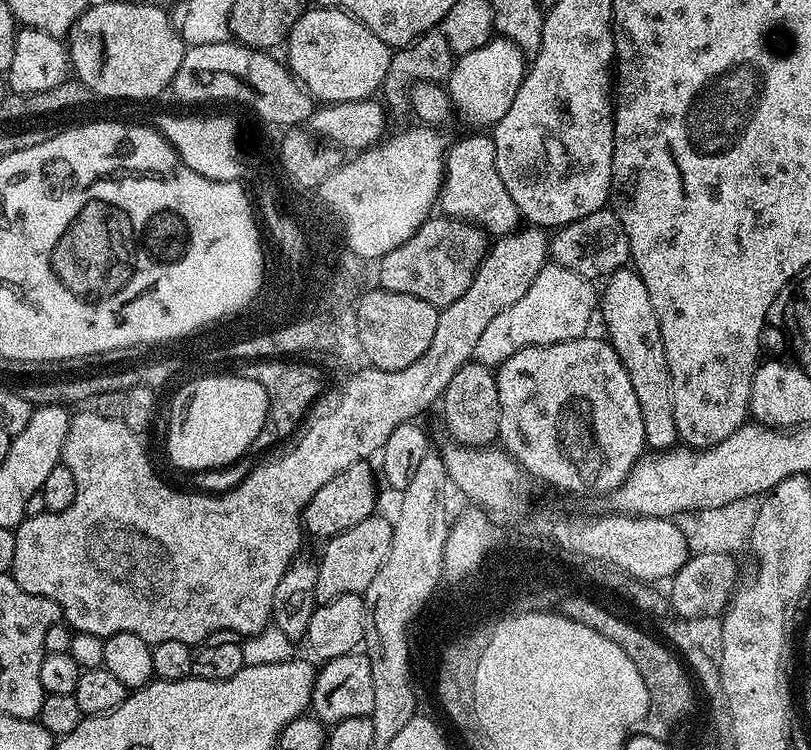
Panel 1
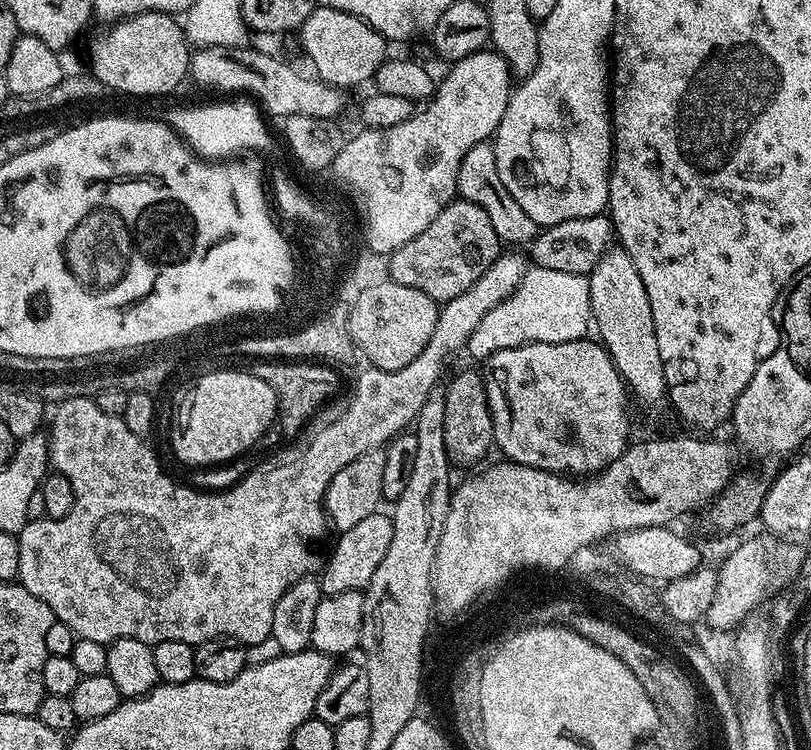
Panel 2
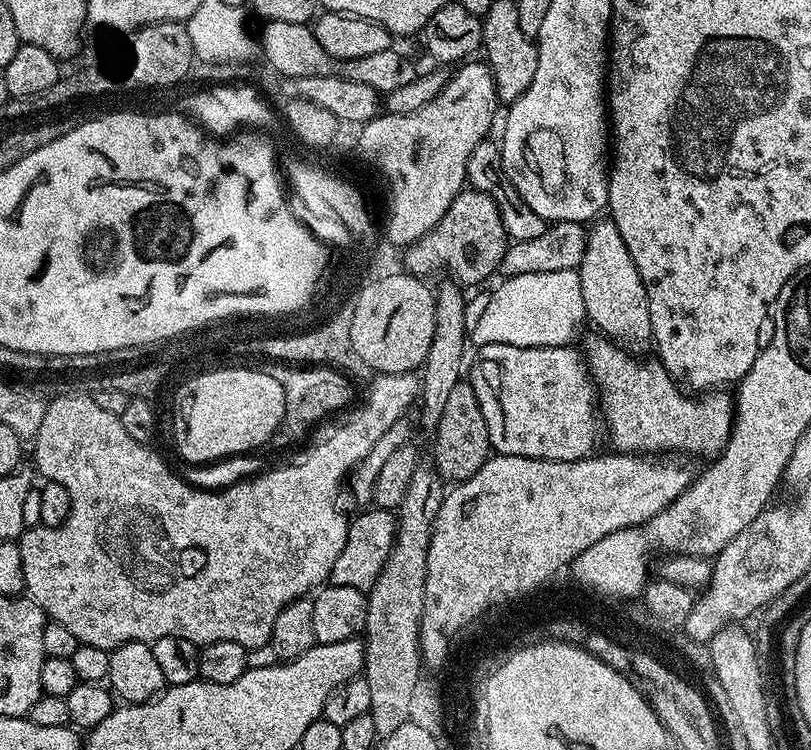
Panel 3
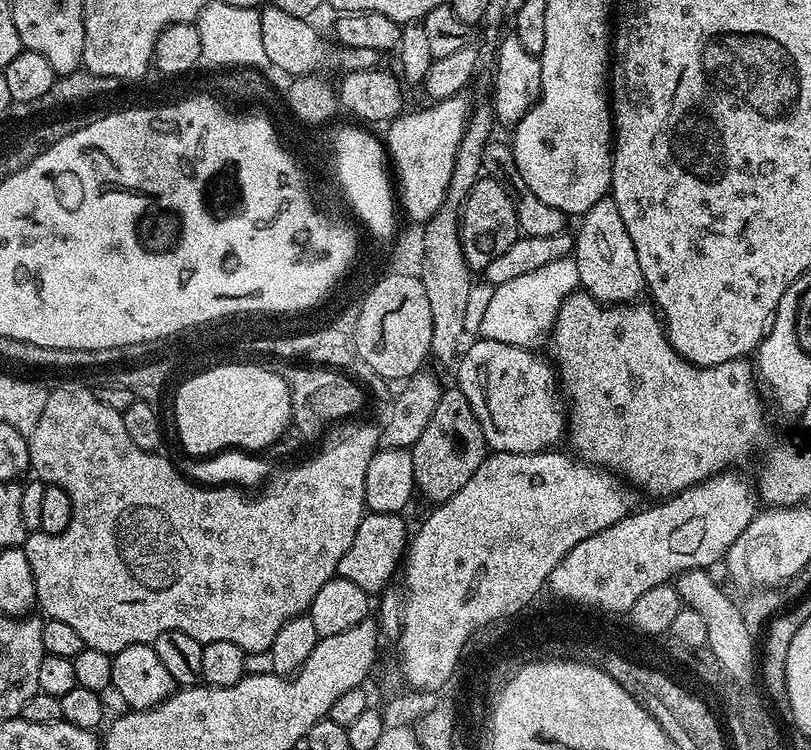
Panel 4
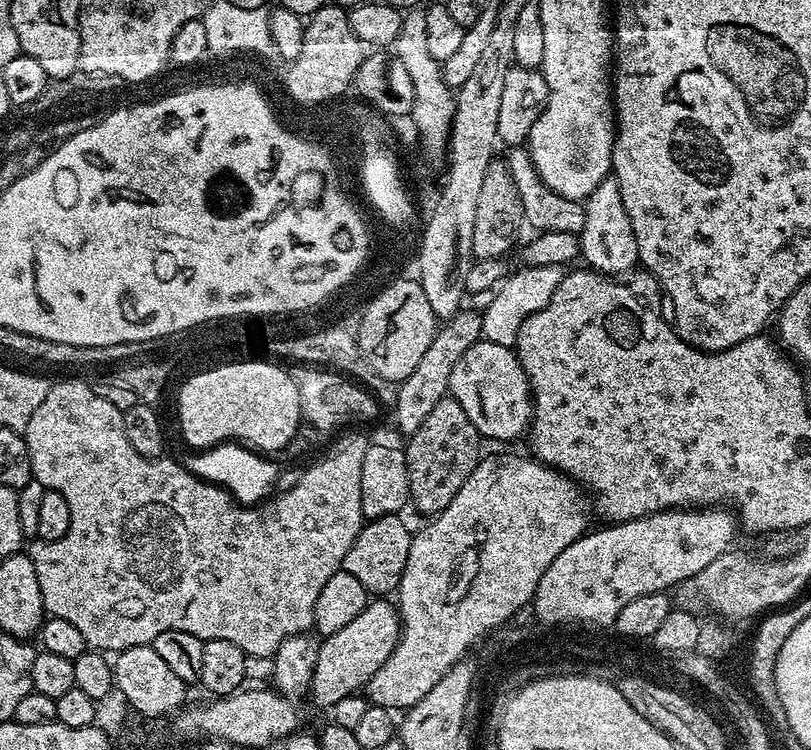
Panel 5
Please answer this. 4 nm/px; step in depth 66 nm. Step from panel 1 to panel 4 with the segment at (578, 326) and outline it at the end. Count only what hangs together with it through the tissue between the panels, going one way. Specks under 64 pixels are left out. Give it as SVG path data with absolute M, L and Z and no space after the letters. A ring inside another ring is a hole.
M571 255L493 287L480 312L479 335L486 340L528 348L543 332L545 335L551 329L564 299L579 288L578 266Z

